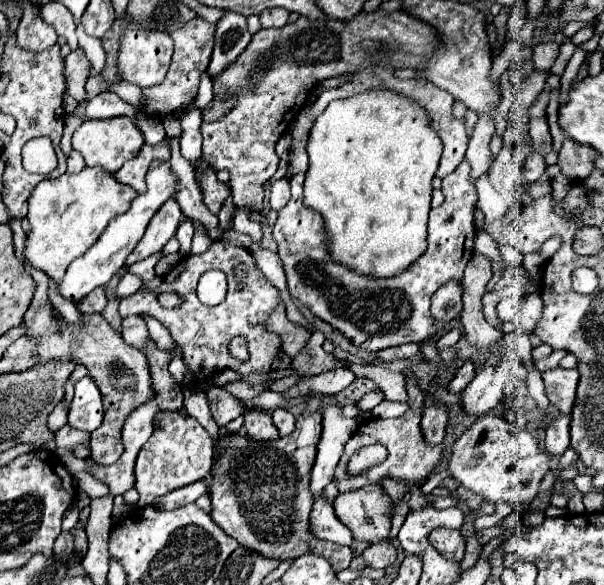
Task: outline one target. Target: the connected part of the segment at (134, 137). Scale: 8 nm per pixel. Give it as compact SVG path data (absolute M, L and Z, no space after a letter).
M115 116L107 120L91 120L85 118L83 124L73 134L73 150L81 152L87 166L101 166L107 172L117 172L125 160L139 154L141 146L145 144L141 130L129 116Z

